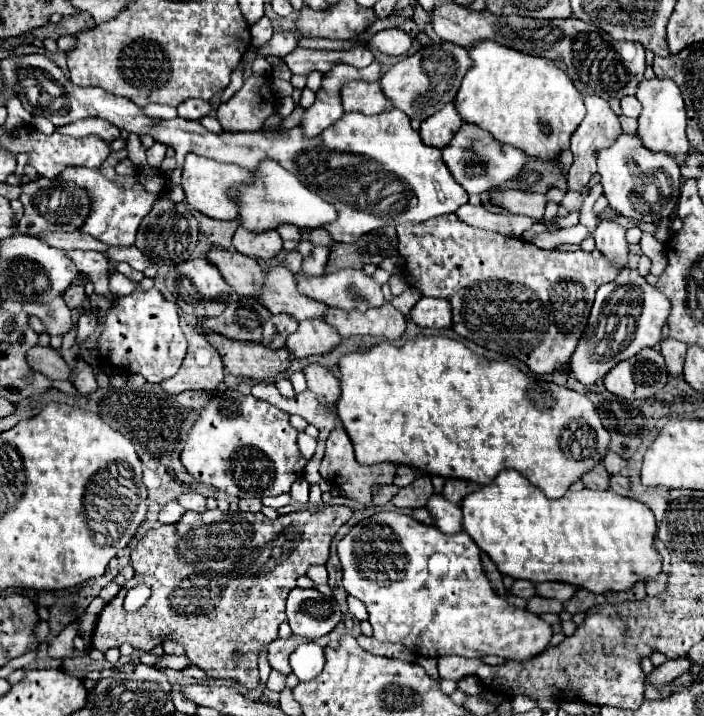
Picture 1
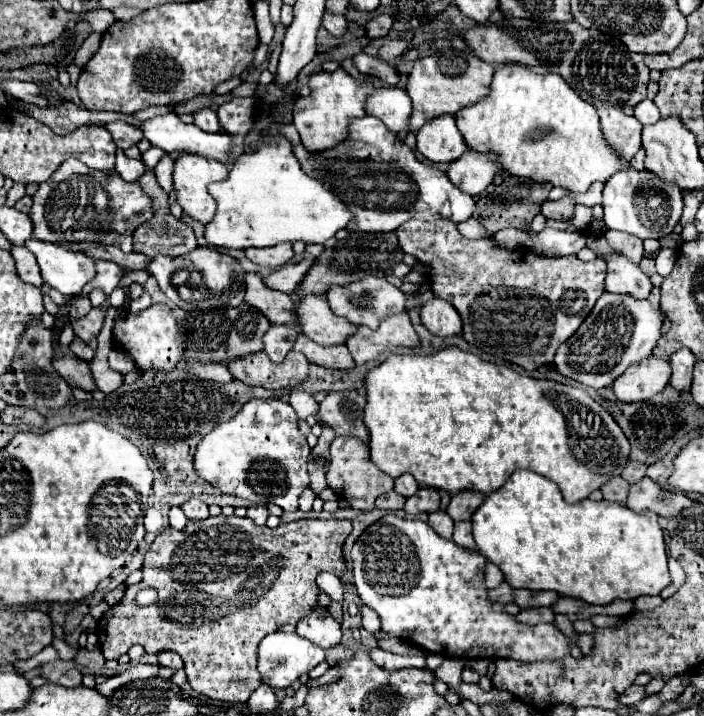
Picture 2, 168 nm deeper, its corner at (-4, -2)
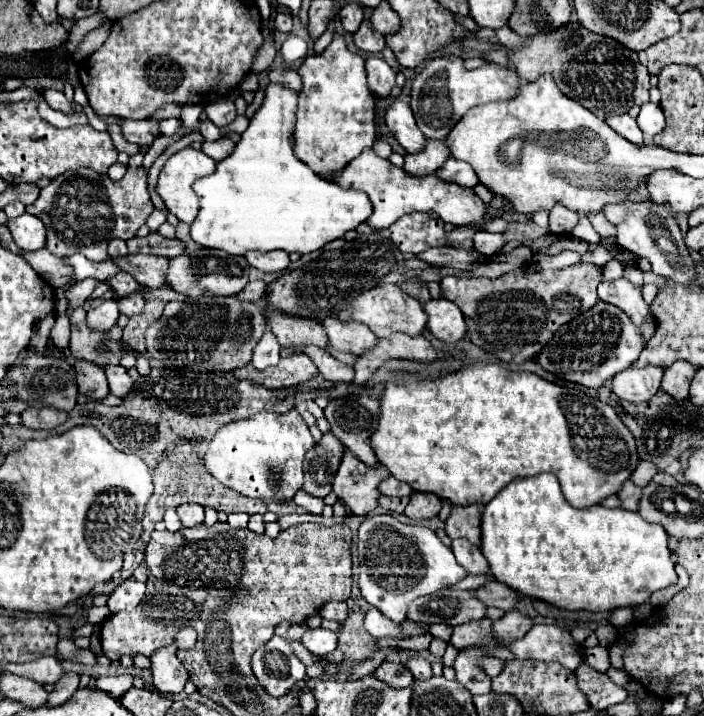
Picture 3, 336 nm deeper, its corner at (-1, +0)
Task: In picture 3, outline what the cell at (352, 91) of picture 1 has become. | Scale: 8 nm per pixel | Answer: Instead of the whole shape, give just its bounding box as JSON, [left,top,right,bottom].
[386,100,426,154]

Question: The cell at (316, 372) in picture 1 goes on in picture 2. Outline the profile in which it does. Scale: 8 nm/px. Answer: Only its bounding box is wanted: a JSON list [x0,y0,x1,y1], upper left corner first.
[319,390,367,442]

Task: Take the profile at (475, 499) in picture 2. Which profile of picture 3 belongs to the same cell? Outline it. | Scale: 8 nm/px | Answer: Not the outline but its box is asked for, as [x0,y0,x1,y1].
[446,506,484,546]

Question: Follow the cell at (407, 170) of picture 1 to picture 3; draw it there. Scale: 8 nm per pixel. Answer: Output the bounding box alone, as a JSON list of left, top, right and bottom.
[334,148,488,230]

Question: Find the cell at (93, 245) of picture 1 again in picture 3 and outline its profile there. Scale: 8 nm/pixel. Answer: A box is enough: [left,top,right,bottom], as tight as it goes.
[114,254,168,288]

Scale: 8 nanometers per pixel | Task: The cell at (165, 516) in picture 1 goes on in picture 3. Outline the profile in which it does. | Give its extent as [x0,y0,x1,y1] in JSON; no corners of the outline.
[164,508,182,532]

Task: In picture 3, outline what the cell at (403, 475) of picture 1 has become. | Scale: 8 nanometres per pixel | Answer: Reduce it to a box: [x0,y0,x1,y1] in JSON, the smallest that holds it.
[378,476,412,496]

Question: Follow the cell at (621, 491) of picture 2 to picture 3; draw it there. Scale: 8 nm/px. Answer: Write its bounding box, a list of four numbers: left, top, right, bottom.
[618,482,642,512]

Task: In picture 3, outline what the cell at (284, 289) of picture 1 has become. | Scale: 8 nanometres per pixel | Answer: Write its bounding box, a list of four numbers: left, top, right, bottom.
[322,318,378,366]

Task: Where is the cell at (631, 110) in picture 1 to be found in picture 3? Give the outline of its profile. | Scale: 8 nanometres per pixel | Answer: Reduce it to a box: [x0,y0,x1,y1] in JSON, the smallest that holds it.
[636,102,666,138]

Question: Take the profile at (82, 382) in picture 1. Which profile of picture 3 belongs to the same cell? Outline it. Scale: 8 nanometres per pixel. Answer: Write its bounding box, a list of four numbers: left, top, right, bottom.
[106,366,134,398]

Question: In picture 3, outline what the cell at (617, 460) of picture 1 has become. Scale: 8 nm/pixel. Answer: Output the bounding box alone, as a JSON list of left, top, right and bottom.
[632,462,658,486]

